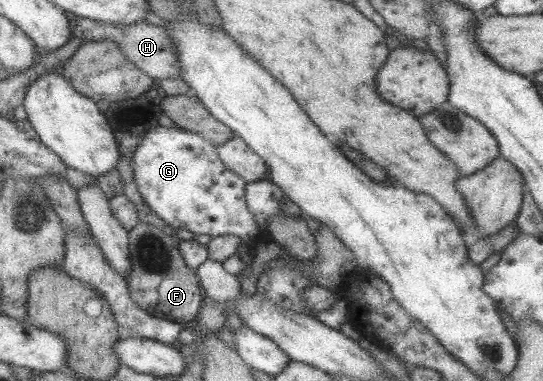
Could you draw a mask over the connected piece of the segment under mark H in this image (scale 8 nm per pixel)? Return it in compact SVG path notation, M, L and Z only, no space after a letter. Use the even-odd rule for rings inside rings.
M75 17L75 20L76 26L74 27L74 36L76 38L83 39L86 42L104 39L113 41L122 52L122 55L130 63L133 63L140 71L143 71L148 77L156 81L171 77L179 77L179 75L177 75L179 72L179 65L175 49L163 27L147 23L144 20L121 26L80 17Z

